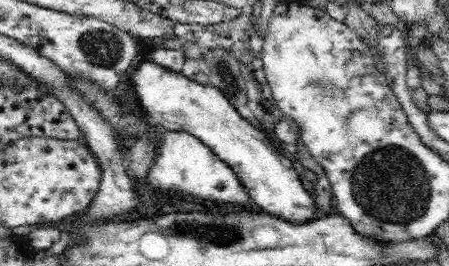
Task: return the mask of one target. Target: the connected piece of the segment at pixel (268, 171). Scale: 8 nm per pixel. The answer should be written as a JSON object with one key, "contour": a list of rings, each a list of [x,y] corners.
{"contour":[[[153,60],[142,63],[132,73],[132,85],[148,121],[164,130],[186,131],[212,148],[236,172],[240,185],[260,209],[298,225],[316,219],[318,207],[302,185],[292,161],[272,145],[264,131],[240,116],[218,87],[191,81],[181,71],[162,67]]]}

